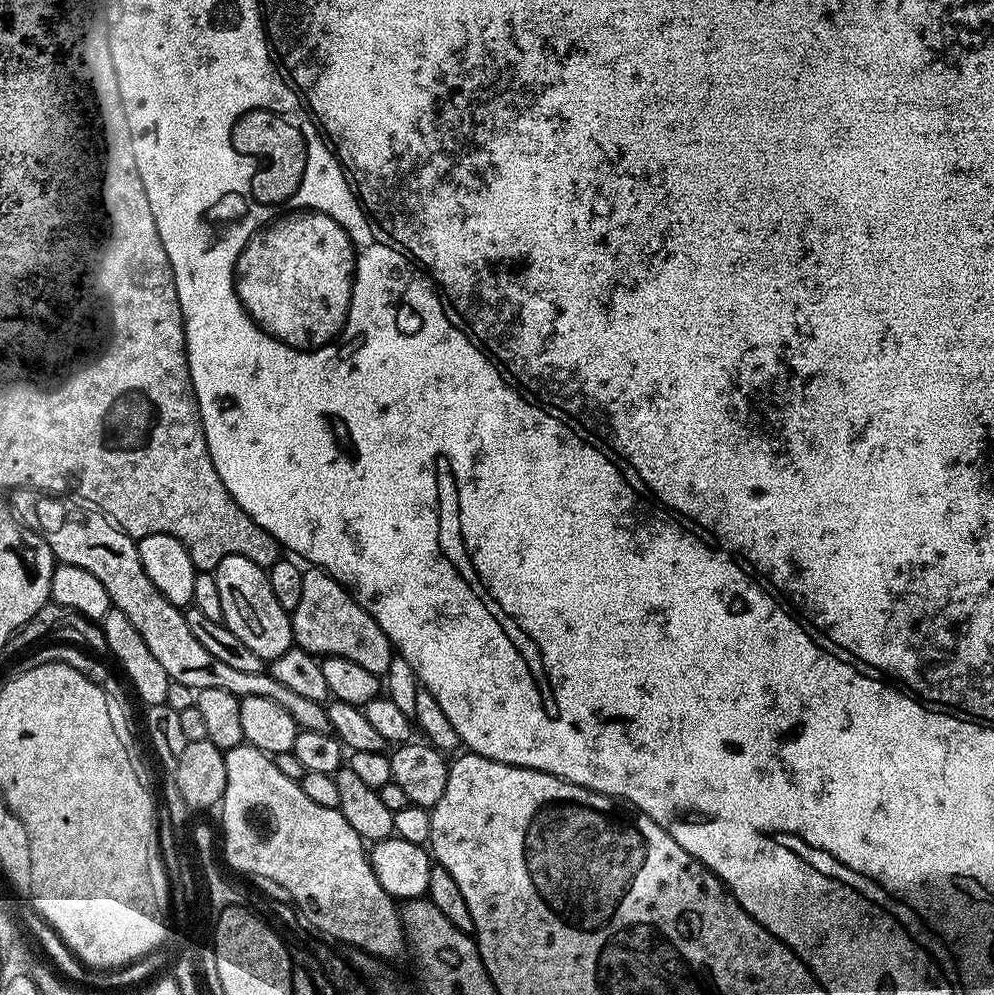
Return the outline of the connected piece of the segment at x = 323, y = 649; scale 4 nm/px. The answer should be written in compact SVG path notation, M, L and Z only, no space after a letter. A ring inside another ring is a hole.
M309 567L302 578L302 598L290 613L292 639L295 647L304 648L317 658L341 656L350 662L358 662L370 674L383 677L387 673L394 655L394 649L382 626L364 607L353 598L348 589L321 568Z

